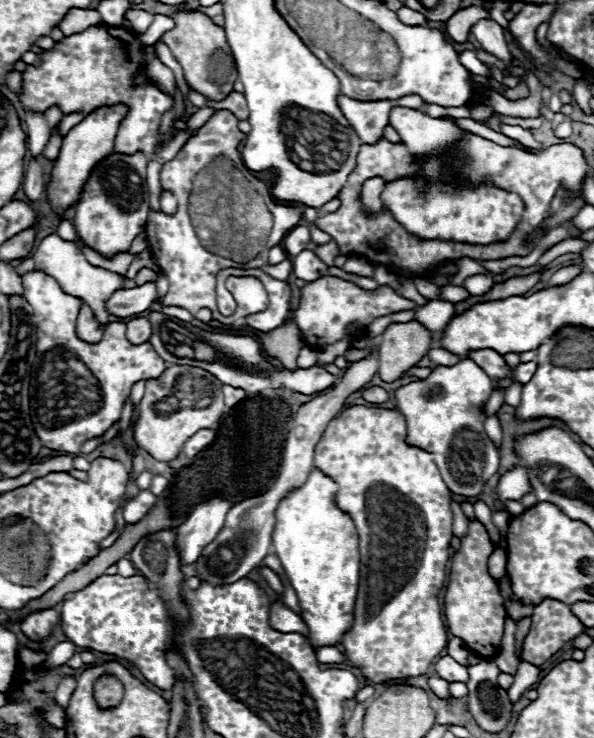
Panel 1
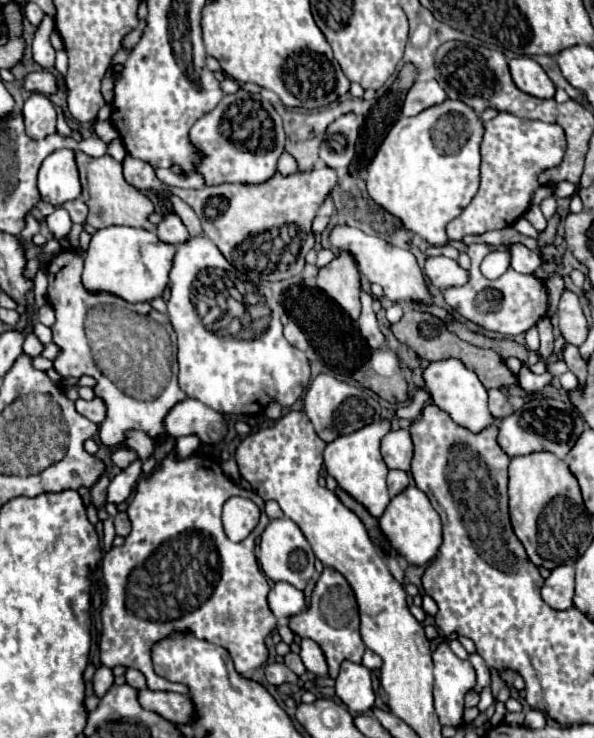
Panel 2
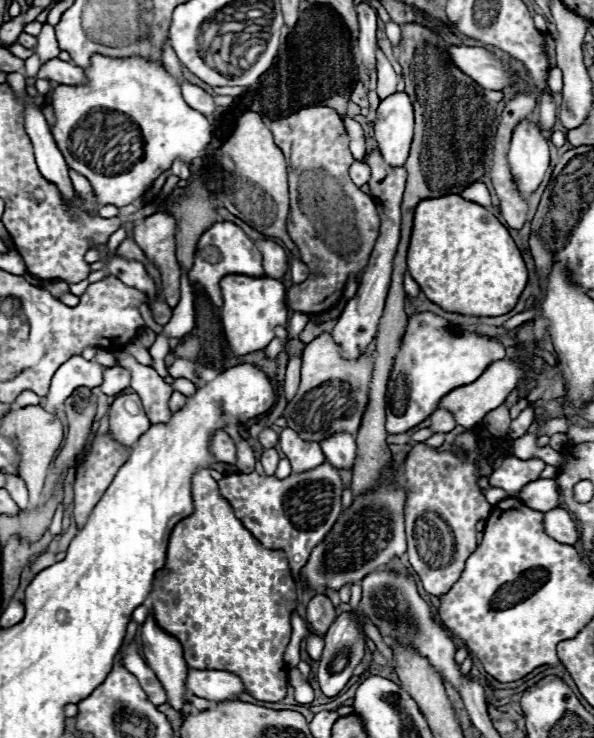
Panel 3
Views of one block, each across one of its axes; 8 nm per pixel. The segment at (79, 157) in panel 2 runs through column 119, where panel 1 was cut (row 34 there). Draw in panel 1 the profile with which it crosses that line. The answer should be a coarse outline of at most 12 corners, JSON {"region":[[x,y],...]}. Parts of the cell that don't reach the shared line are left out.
{"region":[[176,8],[170,46],[184,80],[224,100],[238,78],[224,28]]}

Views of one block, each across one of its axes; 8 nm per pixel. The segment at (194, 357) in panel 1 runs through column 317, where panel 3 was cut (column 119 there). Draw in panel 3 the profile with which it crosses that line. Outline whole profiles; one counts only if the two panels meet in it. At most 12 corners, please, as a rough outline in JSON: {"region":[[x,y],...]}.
{"region":[[108,368],[102,392],[116,396],[130,384],[128,368]]}

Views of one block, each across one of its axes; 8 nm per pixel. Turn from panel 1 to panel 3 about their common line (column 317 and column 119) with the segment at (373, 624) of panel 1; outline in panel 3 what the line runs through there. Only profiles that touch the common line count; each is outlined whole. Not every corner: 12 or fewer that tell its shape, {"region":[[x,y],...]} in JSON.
{"region":[[94,438],[74,482],[74,520],[84,526],[130,448]]}

